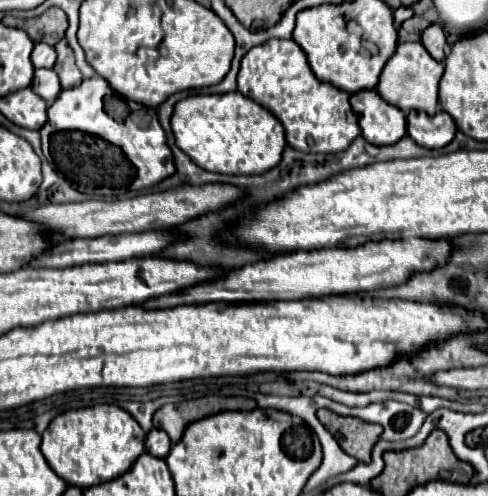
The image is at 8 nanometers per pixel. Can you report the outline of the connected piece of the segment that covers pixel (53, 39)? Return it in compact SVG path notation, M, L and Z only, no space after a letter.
M49 7L41 17L35 19L15 19L15 17L5 17L3 25L7 27L17 27L23 29L33 43L43 41L49 45L55 45L67 29L67 17L59 7Z

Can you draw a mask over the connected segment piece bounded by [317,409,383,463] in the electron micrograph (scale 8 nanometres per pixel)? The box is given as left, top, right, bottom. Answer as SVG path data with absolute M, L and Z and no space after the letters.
M319 409L317 417L347 455L361 463L369 463L371 449L383 433L379 425L361 421L357 417L341 417L329 409Z

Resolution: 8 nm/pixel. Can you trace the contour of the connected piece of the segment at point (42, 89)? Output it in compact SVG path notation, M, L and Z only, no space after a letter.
M35 69L35 75L33 75L33 81L31 81L31 89L47 101L47 105L51 105L59 91L61 91L61 85L59 85L59 79L57 79L57 73L53 69Z

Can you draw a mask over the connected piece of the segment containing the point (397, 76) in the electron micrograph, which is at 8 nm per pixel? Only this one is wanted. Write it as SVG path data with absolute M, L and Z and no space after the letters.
M401 43L397 45L391 59L385 63L375 91L387 101L399 107L403 113L423 111L427 115L437 113L437 89L443 75L443 63L435 61L421 43Z

